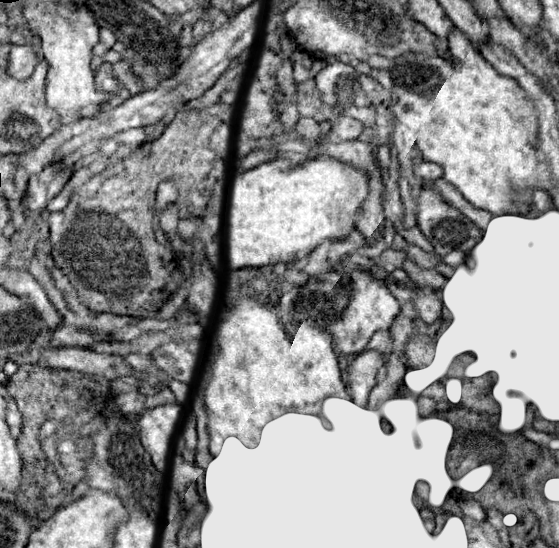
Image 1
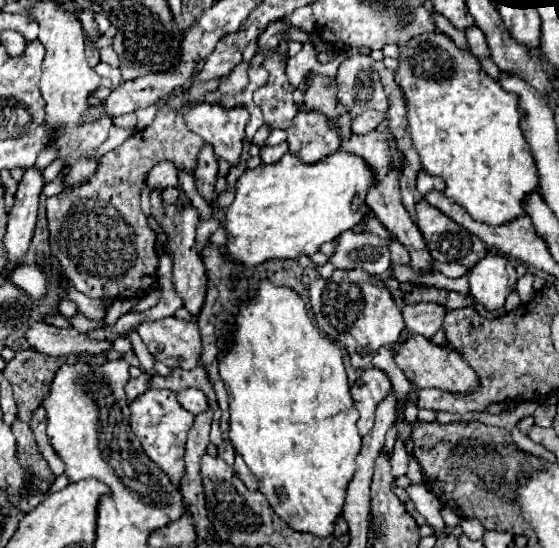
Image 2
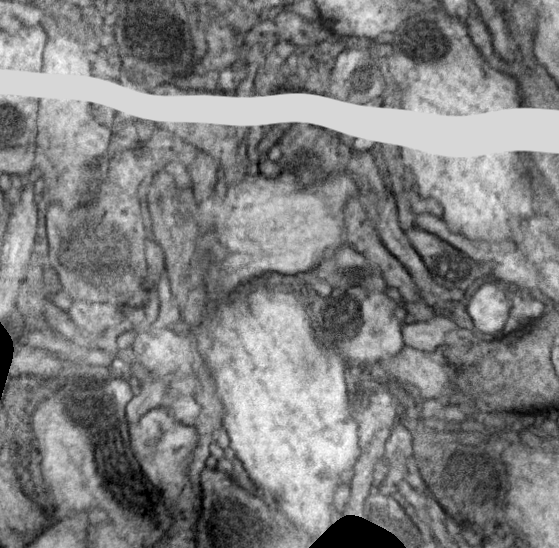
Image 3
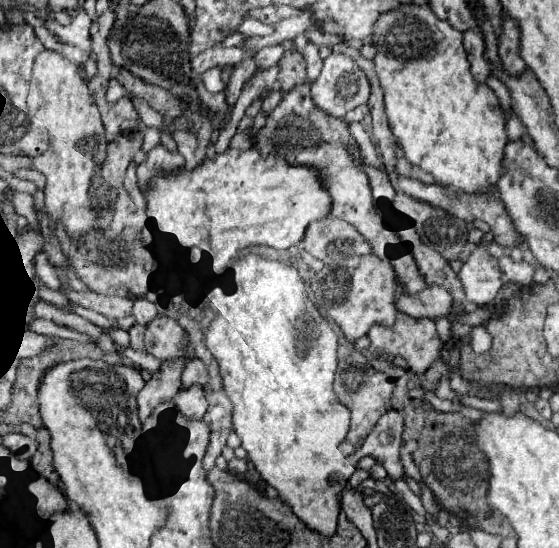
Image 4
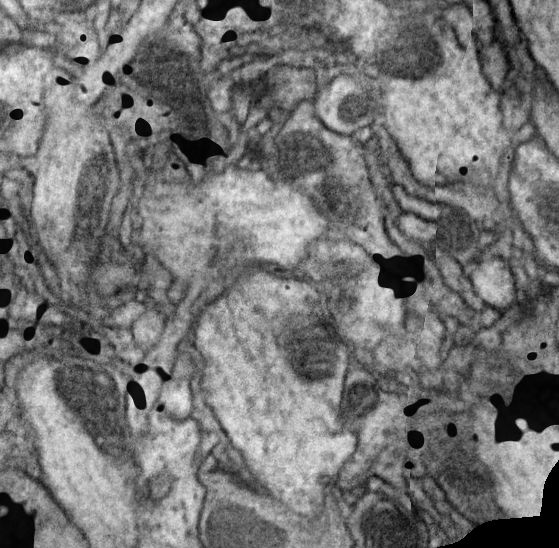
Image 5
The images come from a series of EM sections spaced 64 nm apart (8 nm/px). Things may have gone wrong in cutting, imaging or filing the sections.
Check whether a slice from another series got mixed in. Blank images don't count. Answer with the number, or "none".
none

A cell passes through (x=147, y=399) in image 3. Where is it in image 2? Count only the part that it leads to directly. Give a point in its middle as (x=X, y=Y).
(x=136, y=387)

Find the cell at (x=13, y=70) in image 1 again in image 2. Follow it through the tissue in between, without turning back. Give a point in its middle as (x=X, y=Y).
(x=14, y=41)

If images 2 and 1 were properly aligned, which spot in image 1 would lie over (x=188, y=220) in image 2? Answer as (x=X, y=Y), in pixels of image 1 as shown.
(x=198, y=235)

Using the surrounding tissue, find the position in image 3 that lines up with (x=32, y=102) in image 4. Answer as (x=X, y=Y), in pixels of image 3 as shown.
(x=41, y=121)

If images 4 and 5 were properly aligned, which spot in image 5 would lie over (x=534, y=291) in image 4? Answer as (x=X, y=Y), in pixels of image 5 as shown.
(x=545, y=292)

